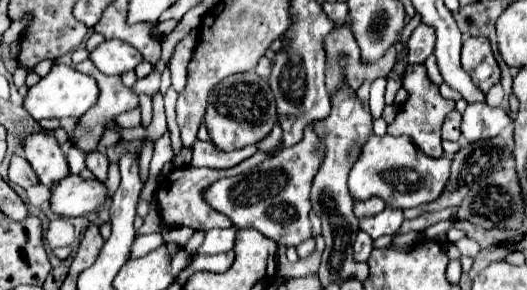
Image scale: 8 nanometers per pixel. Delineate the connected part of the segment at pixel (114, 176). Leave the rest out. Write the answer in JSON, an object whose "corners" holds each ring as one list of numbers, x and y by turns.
{"corners":[[110,163,110,171,108,171,108,179,106,179,106,191,110,193,110,195,114,195,114,191,116,191,120,185,121,177,119,166,117,163]]}

